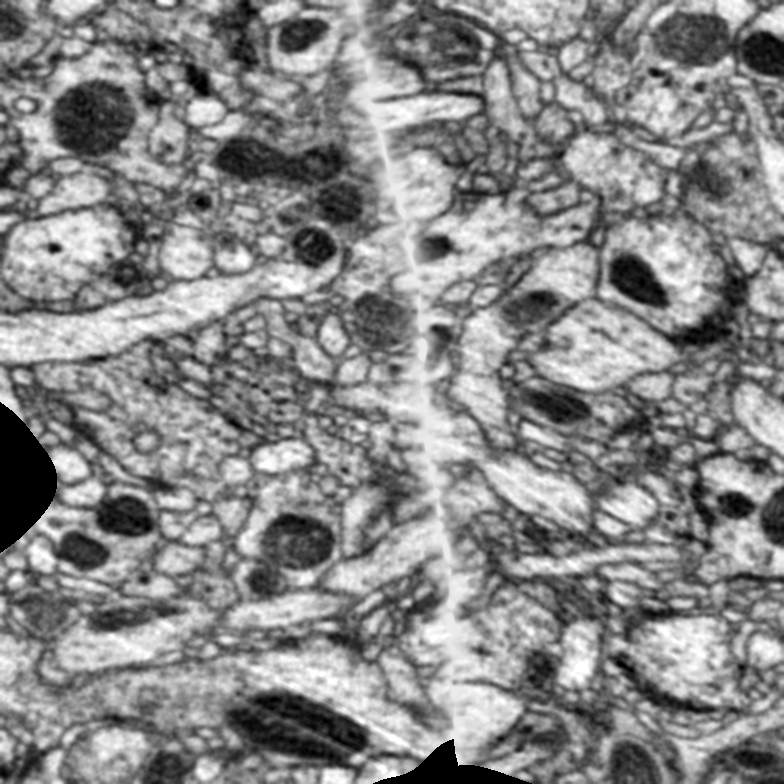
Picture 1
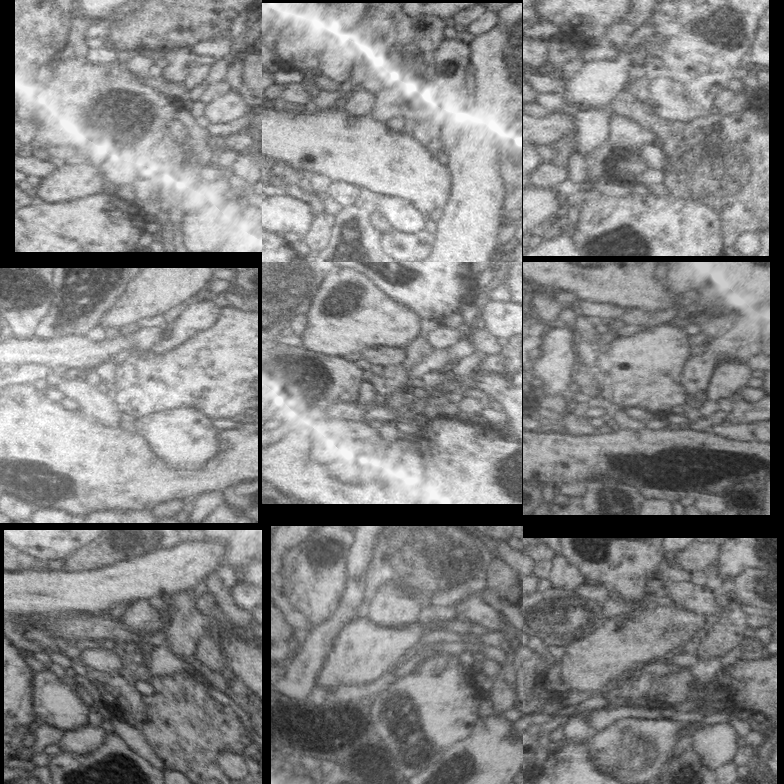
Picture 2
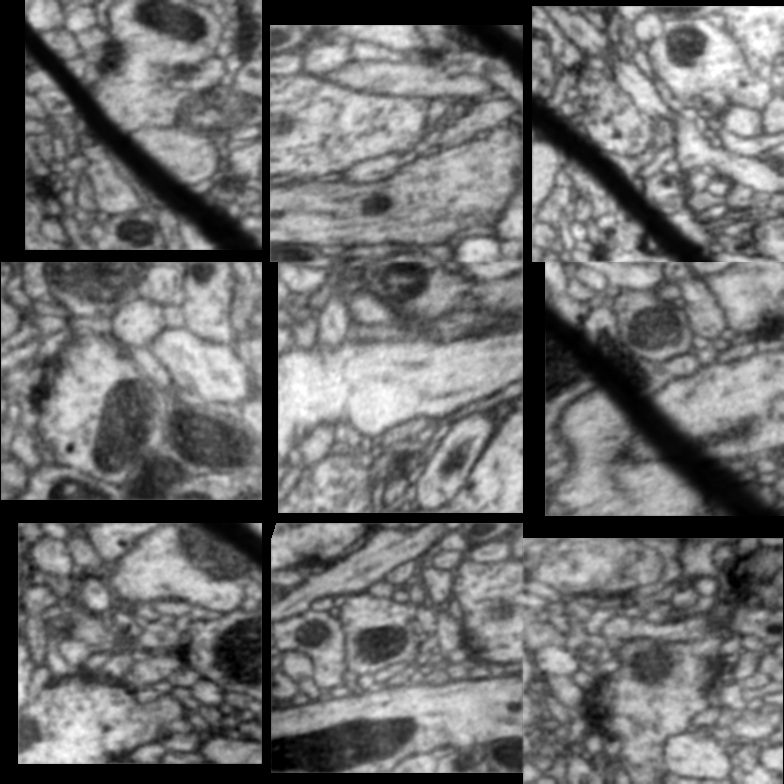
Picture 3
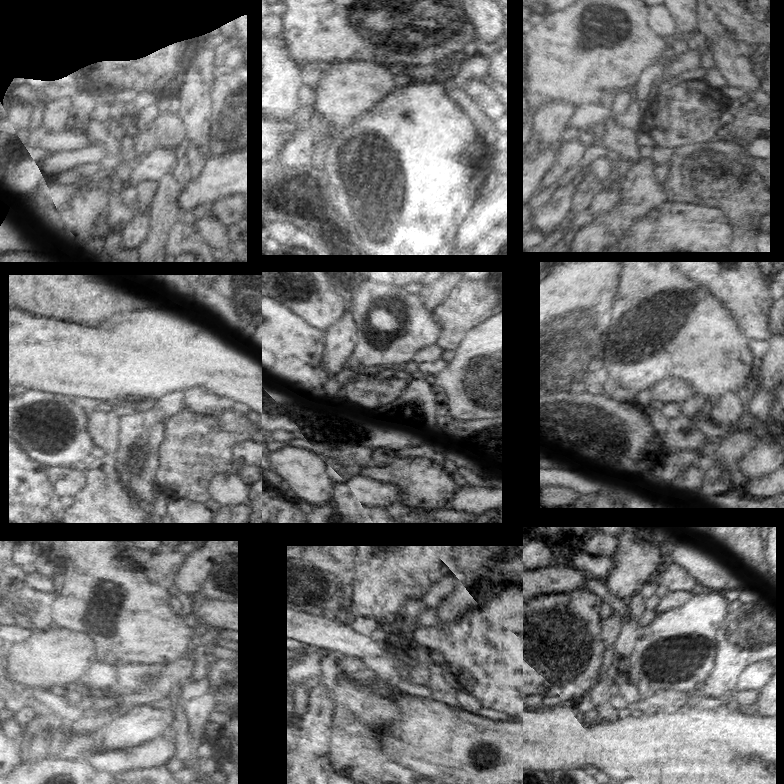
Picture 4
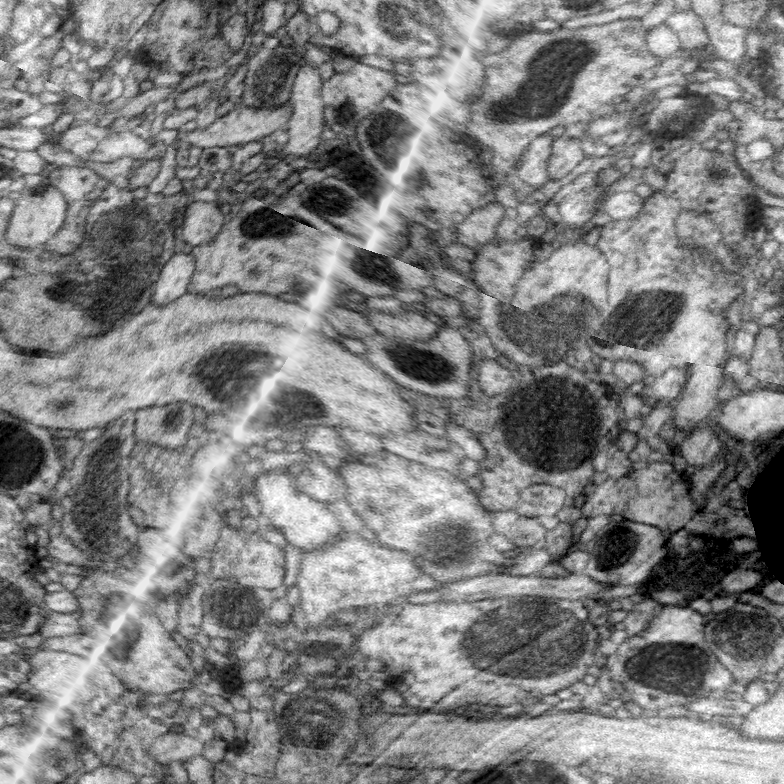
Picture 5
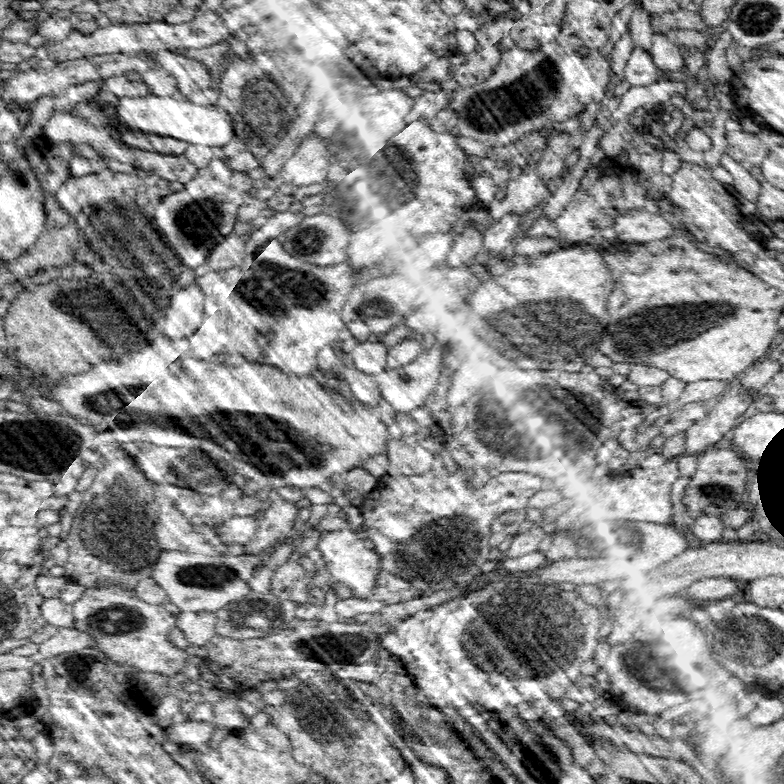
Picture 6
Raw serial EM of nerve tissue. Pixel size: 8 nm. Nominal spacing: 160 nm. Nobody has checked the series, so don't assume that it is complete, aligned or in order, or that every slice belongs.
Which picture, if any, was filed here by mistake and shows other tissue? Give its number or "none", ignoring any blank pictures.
none

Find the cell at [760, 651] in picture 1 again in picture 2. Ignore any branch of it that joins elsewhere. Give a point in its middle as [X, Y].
[731, 377]

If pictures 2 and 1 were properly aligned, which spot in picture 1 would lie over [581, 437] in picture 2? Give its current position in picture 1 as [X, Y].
[610, 721]

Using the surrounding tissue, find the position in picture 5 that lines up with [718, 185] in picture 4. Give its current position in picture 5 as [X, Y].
[721, 187]

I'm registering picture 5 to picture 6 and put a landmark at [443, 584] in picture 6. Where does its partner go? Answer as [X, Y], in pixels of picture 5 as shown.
[446, 584]

